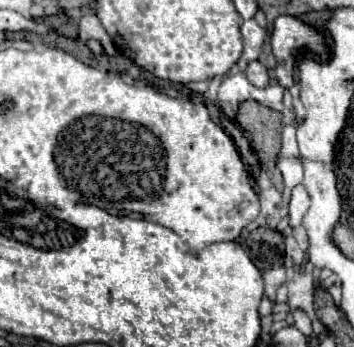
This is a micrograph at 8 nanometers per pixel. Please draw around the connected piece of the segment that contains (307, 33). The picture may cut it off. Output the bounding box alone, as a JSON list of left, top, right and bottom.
[272,16,326,88]

